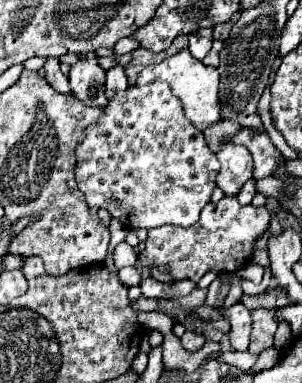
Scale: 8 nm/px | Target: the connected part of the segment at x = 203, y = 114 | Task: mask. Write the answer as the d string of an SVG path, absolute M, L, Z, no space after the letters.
M180 50L176 52L174 56L162 60L160 64L154 64L154 66L146 66L140 74L138 74L138 80L134 86L144 86L148 82L154 82L154 80L160 80L160 82L166 82L174 96L180 98L182 102L182 110L184 110L184 116L192 122L192 126L196 126L198 130L204 130L206 126L214 124L220 120L220 110L218 110L218 82L220 82L220 74L216 68L210 68L210 66L204 66L200 60L192 58L188 50Z

